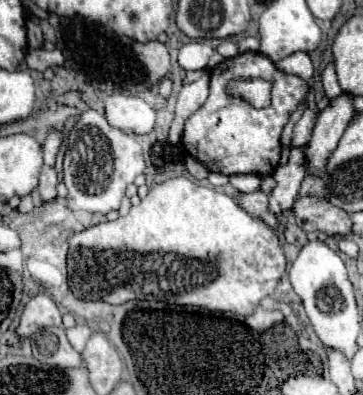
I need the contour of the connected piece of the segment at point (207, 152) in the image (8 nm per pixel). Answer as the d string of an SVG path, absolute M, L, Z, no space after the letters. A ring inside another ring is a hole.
M242 53L232 59L222 61L210 71L210 95L206 103L188 117L184 127L184 149L202 161L208 171L218 171L224 175L252 173L252 175L272 175L280 163L280 135L290 115L300 103L306 101L308 83L298 75L288 75L276 69L276 65L262 53ZM232 79L266 79L272 83L270 107L256 109L240 97L232 97L226 91Z

